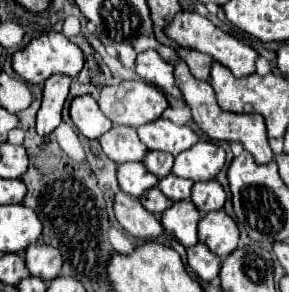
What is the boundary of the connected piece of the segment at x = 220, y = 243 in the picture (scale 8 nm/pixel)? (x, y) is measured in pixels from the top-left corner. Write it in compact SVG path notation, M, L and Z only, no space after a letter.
M211 211L199 221L199 241L209 247L219 259L225 259L237 249L239 229L237 223L223 211Z

